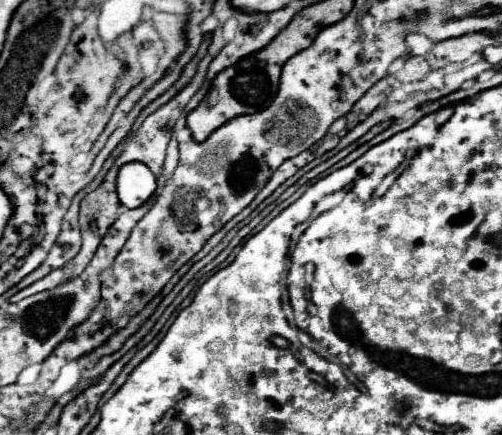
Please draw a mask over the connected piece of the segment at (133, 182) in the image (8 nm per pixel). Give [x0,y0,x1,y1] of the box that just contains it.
[116,161,156,209]

